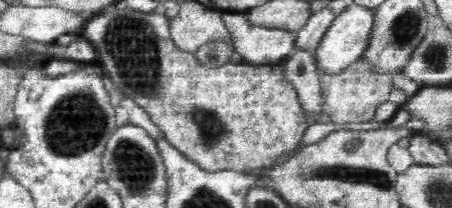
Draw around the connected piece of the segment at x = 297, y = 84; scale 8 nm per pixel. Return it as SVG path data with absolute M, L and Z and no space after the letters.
M318 47L312 53L300 50L297 52L297 48L293 49L292 53L280 64L283 76L294 88L300 105L305 111L311 113L307 122L314 123L321 112L319 109L321 88L319 77L326 73L318 60Z

